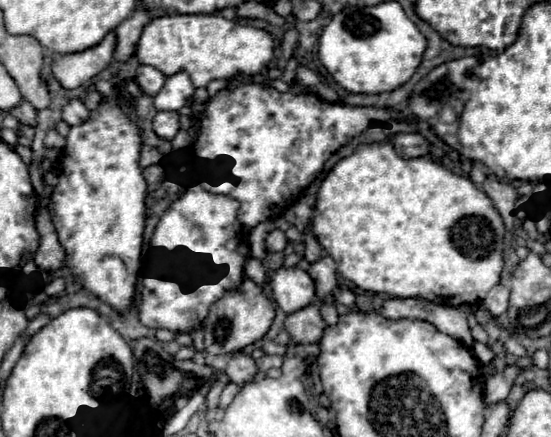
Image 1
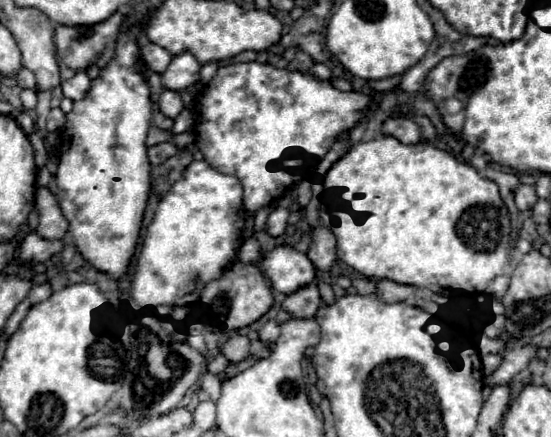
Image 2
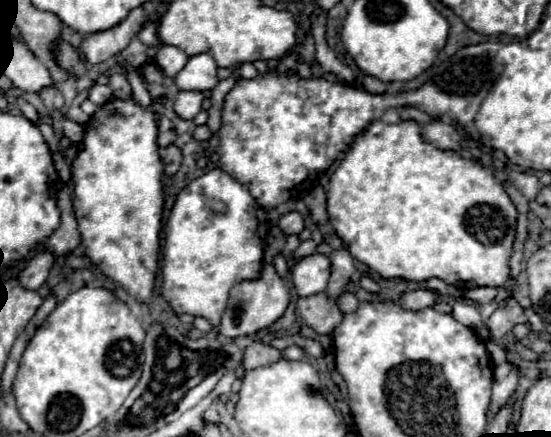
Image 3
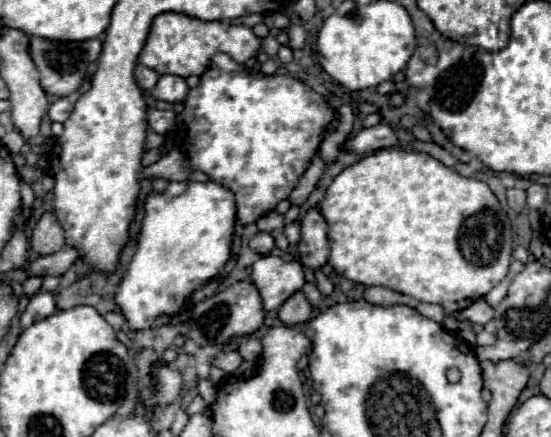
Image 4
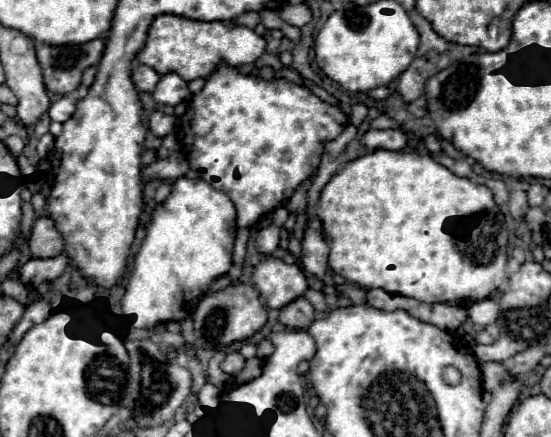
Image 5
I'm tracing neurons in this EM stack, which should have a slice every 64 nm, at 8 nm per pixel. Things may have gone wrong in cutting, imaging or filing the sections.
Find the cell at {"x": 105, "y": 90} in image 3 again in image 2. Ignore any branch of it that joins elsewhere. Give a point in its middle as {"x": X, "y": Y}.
{"x": 78, "y": 86}

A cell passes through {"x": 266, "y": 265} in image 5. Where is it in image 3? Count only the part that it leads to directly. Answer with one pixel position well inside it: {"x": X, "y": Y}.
{"x": 311, "y": 275}

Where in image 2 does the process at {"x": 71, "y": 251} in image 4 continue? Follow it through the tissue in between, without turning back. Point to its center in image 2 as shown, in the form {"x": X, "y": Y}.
{"x": 35, "y": 250}

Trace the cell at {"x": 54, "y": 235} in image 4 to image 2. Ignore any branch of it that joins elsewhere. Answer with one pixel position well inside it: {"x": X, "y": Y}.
{"x": 52, "y": 225}

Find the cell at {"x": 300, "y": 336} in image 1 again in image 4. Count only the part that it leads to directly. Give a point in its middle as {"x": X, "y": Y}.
{"x": 296, "y": 309}

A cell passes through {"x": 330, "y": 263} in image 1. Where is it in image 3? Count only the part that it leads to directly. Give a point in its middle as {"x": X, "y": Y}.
{"x": 342, "y": 264}

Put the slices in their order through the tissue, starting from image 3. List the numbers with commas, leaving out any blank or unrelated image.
3, 1, 2, 5, 4

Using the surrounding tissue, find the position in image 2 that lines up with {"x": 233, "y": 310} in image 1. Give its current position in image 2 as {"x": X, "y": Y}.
{"x": 232, "y": 292}

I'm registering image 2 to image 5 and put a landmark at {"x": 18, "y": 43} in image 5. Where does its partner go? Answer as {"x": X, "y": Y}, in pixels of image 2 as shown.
{"x": 31, "y": 17}

